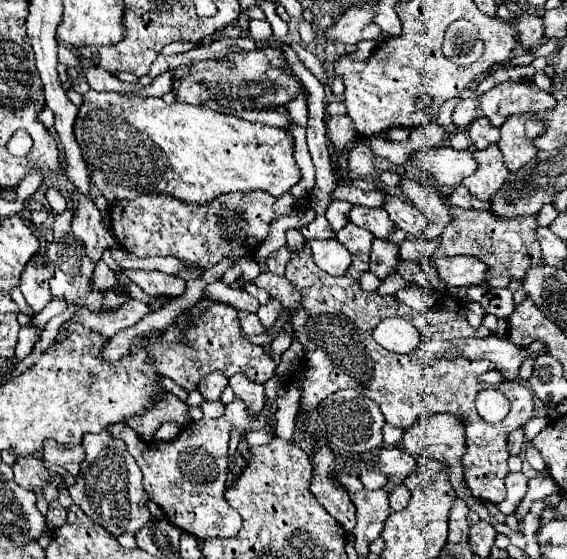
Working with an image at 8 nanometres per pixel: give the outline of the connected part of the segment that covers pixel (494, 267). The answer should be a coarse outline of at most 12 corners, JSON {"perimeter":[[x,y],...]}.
{"perimeter":[[452,207],[436,257],[470,255],[522,281],[544,263],[536,217]]}

